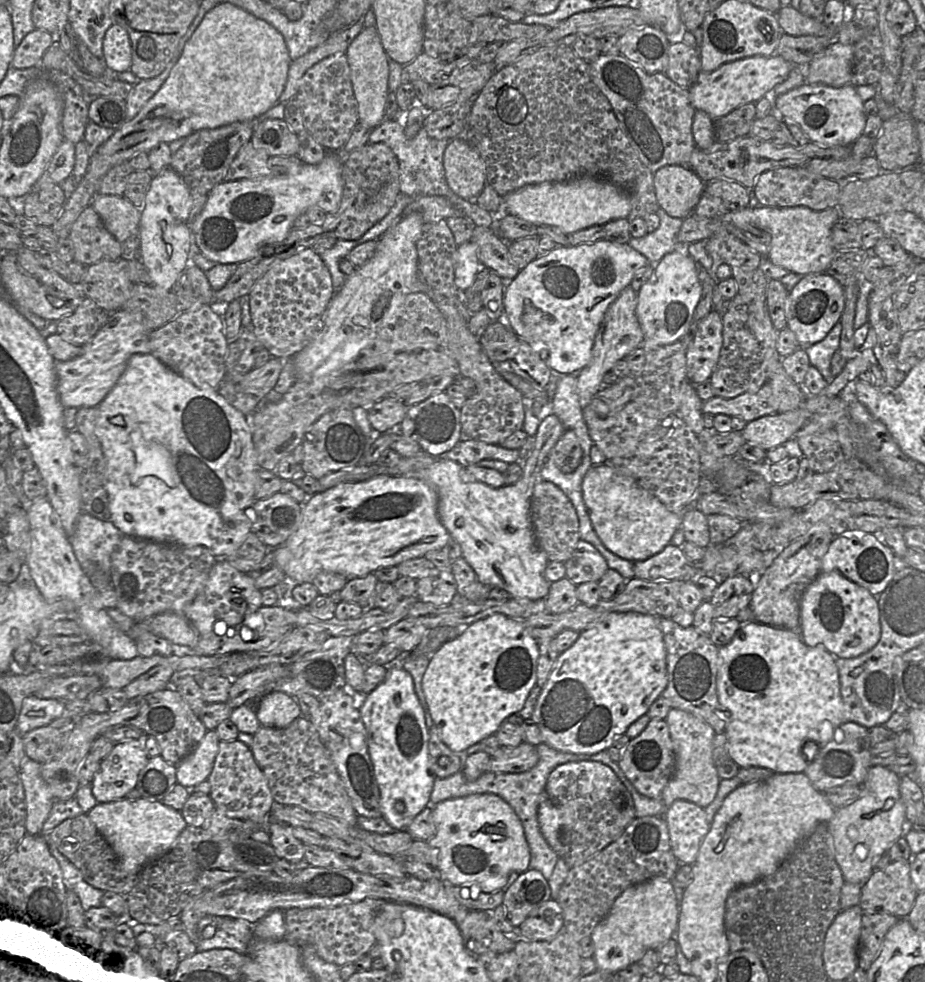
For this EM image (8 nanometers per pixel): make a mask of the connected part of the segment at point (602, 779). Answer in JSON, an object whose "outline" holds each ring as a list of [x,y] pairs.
{"outline":[[[575,761],[575,762],[567,762],[561,765],[558,765],[556,768],[552,770],[549,774],[547,783],[546,783],[546,794],[552,805],[554,806],[555,810],[558,813],[559,823],[561,827],[561,834],[563,836],[563,845],[564,845],[564,856],[560,857],[563,858],[566,864],[572,868],[578,866],[594,856],[596,853],[603,850],[607,847],[610,843],[615,841],[626,829],[626,827],[636,818],[635,816],[635,808],[632,796],[627,788],[623,785],[623,783],[619,780],[617,775],[609,768],[607,765],[601,762],[594,762],[594,761]]]}

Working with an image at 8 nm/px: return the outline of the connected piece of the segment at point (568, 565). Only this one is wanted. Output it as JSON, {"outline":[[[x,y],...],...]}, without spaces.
{"outline":[[[582,539],[578,541],[571,557],[564,564],[566,577],[576,586],[584,582],[600,581],[609,569],[602,554]]]}

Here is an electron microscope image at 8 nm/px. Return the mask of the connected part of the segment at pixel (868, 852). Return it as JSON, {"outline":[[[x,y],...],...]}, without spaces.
{"outline":[[[871,766],[862,785],[860,797],[849,805],[836,809],[828,822],[835,859],[845,882],[859,885],[867,882],[874,872],[873,865],[879,856],[904,836],[906,813],[899,790],[900,778],[885,766]]]}

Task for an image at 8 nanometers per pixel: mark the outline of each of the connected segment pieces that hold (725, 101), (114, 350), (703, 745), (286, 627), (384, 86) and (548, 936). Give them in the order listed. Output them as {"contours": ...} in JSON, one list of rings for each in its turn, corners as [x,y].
{"contours":[[[[752,56],[727,62],[712,71],[700,71],[696,81],[689,88],[693,107],[703,110],[712,119],[727,115],[747,103],[757,103],[765,95],[769,96],[774,87],[788,77],[793,64],[782,56]]],[[[128,310],[110,313],[107,322],[82,346],[81,353],[69,361],[57,361],[57,389],[64,407],[96,407],[115,386],[129,358],[136,353],[151,353],[149,333]]],[[[671,708],[665,720],[674,746],[675,770],[662,791],[661,800],[666,807],[675,800],[686,800],[704,809],[714,800],[720,782],[712,758],[712,743],[716,733],[704,720],[680,709]]],[[[262,605],[254,613],[246,614],[239,626],[230,627],[228,624],[227,626],[224,635],[218,635],[214,631],[203,637],[199,636],[199,640],[191,652],[196,655],[214,656],[263,650],[277,642],[295,626],[294,610]]],[[[376,26],[364,27],[345,52],[350,67],[353,92],[358,105],[359,122],[369,129],[384,120],[388,89],[389,58],[381,44]]],[[[549,899],[533,910],[523,923],[514,929],[514,941],[550,941],[564,929],[562,908],[556,900]]]]}

